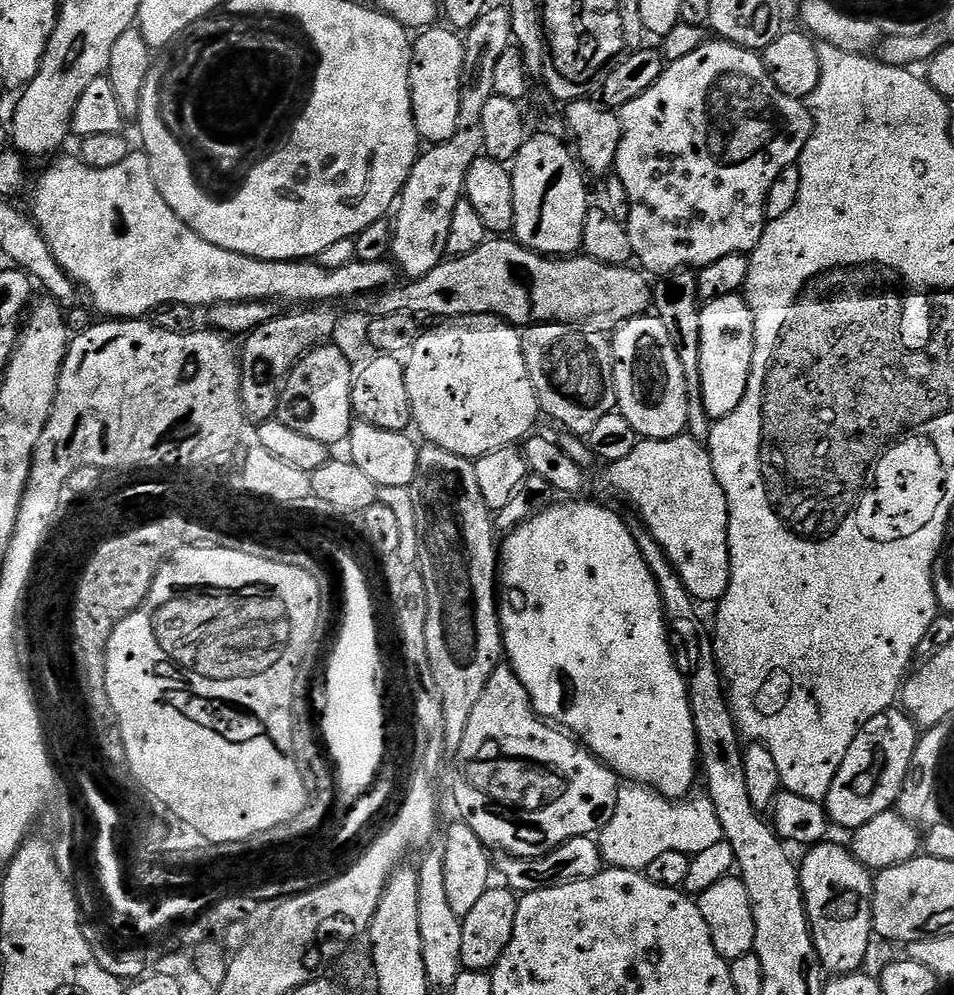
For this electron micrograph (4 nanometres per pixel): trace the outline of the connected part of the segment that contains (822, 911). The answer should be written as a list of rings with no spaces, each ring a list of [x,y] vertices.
[[[821,842],[809,847],[799,861],[800,889],[820,967],[833,977],[859,973],[865,967],[867,947],[874,938],[872,894],[874,876],[856,861],[847,847]]]

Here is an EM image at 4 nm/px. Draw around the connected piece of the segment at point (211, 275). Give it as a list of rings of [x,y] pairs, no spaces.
[[[142,150],[129,151],[126,158],[122,158],[122,162],[118,162],[118,166],[106,166],[105,168],[91,168],[86,166],[83,160],[75,155],[61,155],[61,160],[53,159],[48,169],[41,174],[36,180],[36,189],[32,192],[32,208],[30,207],[30,215],[40,228],[40,233],[46,238],[46,242],[50,246],[50,250],[54,254],[54,258],[58,262],[58,266],[62,266],[62,270],[66,270],[66,274],[81,289],[88,291],[88,296],[92,299],[92,304],[101,312],[104,318],[144,318],[155,308],[160,308],[163,304],[193,304],[194,307],[203,309],[205,306],[213,304],[221,304],[222,302],[246,302],[247,300],[274,300],[292,304],[288,306],[314,306],[319,302],[328,302],[324,300],[344,300],[349,301],[354,296],[366,296],[373,292],[381,291],[389,286],[397,283],[398,269],[391,259],[382,260],[361,260],[359,258],[351,260],[346,266],[338,266],[337,268],[324,268],[318,262],[301,262],[298,260],[256,260],[252,256],[243,256],[237,252],[230,250],[222,250],[222,246],[214,246],[210,242],[206,242],[206,238],[202,238],[198,234],[194,234],[194,230],[190,230],[190,226],[186,226],[186,222],[182,222],[182,218],[178,218],[178,214],[174,214],[174,210],[170,210],[170,206],[166,206],[166,198],[162,198],[162,194],[158,194],[158,190],[154,186],[154,174],[150,174],[150,162],[148,156]]]

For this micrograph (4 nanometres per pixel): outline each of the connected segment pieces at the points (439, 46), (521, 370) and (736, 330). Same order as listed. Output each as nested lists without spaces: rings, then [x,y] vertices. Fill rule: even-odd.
[[[433,26],[419,33],[412,46],[410,90],[412,113],[421,141],[441,144],[454,138],[458,126],[460,83],[464,73],[464,42],[451,27]]]
[[[458,316],[455,318],[445,319],[443,322],[437,323],[440,324],[437,328],[432,328],[429,330],[421,331],[421,334],[417,340],[414,341],[410,351],[406,356],[406,363],[404,366],[404,373],[406,374],[406,394],[410,394],[410,406],[412,407],[412,422],[415,428],[415,431],[420,431],[423,438],[427,443],[436,444],[442,450],[450,450],[454,454],[458,454],[459,456],[467,456],[469,458],[475,458],[478,456],[485,456],[486,454],[490,454],[494,450],[498,450],[499,448],[510,448],[516,445],[519,445],[521,441],[525,439],[533,431],[532,428],[536,424],[536,419],[541,419],[542,413],[540,411],[540,400],[536,396],[536,391],[534,390],[534,382],[530,382],[530,374],[526,370],[526,358],[524,357],[524,351],[522,350],[522,342],[520,341],[521,333],[517,331],[513,325],[509,324],[507,320],[501,320],[498,316]]]
[[[743,295],[727,296],[709,300],[701,307],[702,358],[700,377],[702,378],[702,406],[712,421],[726,418],[742,402],[746,386],[750,382],[750,362],[754,350],[754,318],[750,306]]]

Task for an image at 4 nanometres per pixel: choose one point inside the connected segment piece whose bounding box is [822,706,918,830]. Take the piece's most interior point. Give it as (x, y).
(868, 783)

